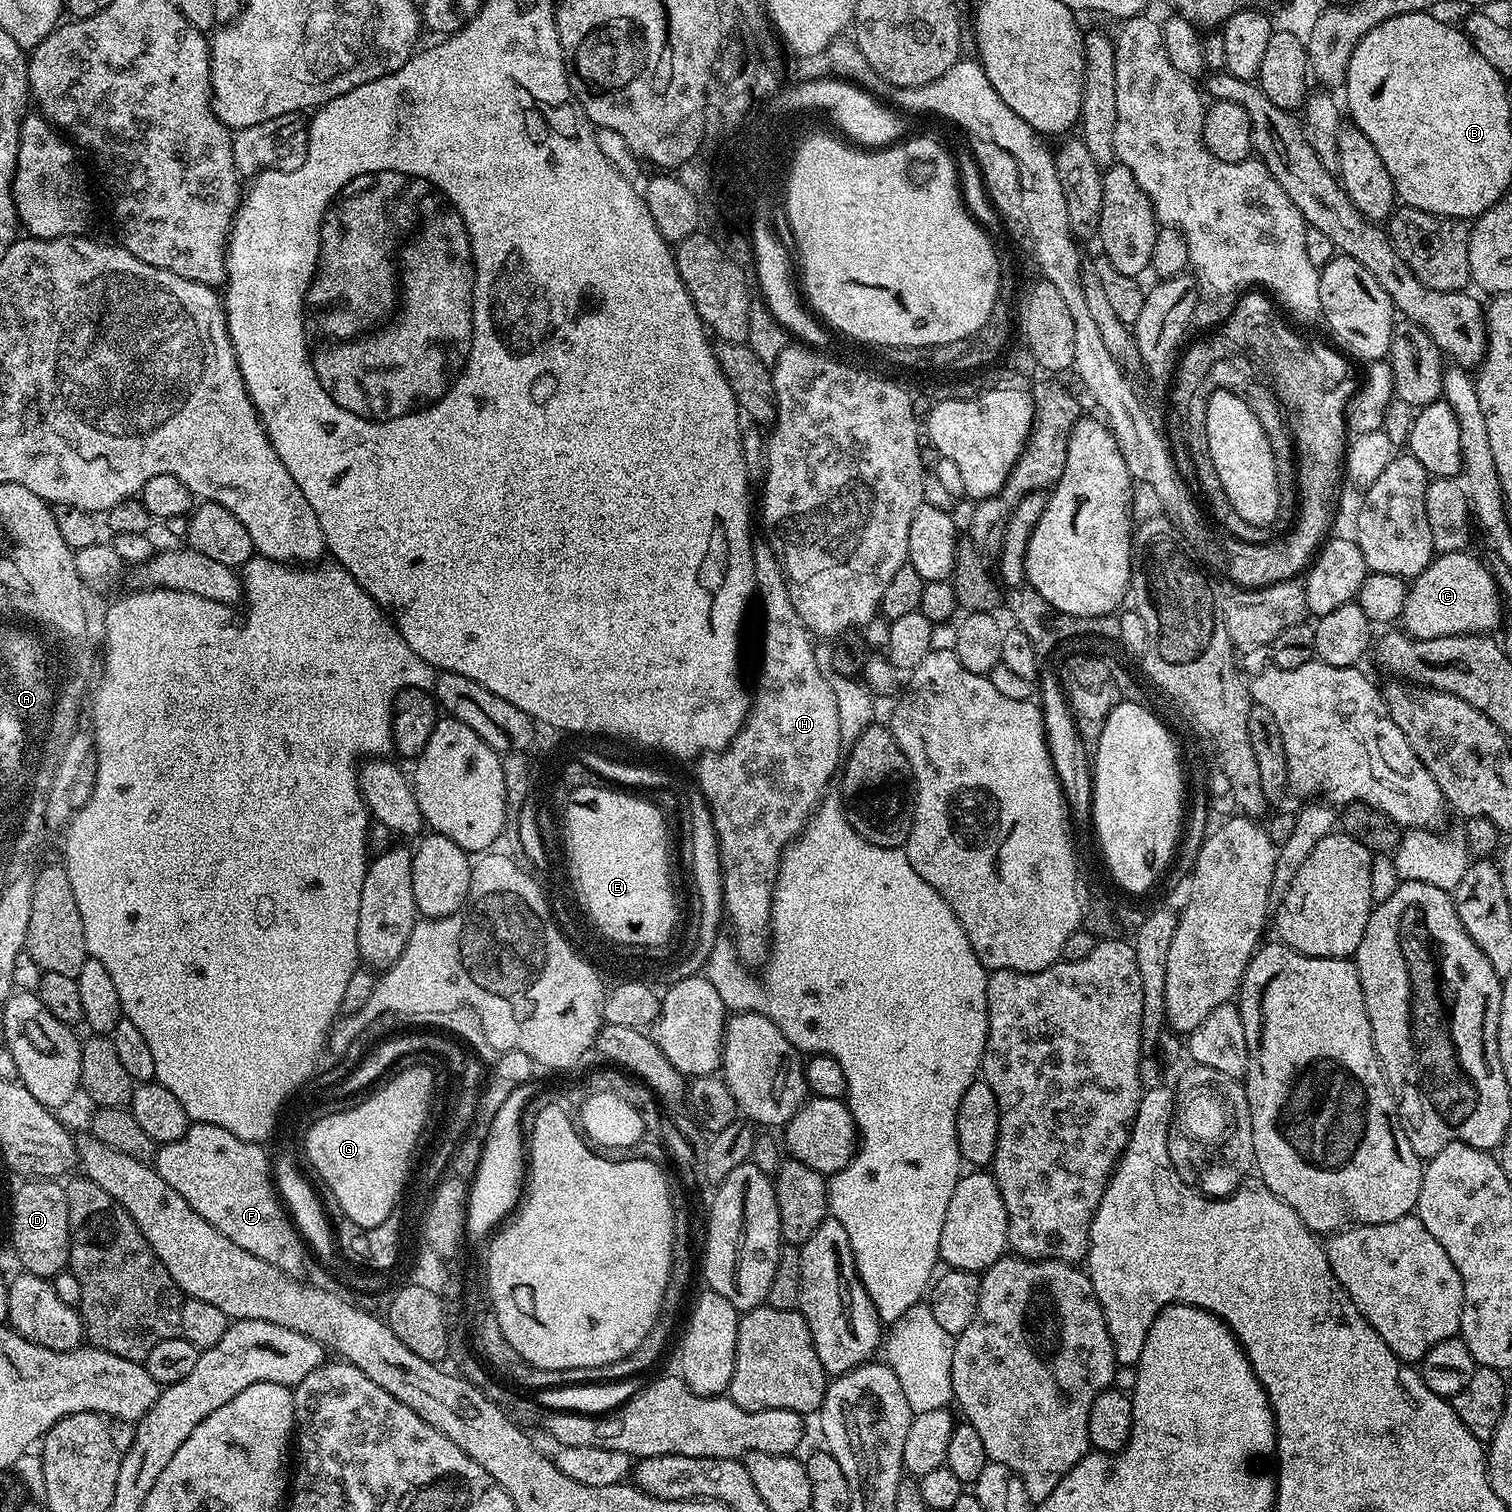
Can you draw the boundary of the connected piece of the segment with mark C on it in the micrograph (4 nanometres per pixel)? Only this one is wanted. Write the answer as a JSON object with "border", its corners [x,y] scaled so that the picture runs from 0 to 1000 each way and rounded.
{"border":[[[971,364],[965,365],[953,365],[948,370],[940,380],[933,384],[931,395],[929,399],[927,408],[928,417],[937,423],[945,423],[952,421],[976,421],[977,419],[987,419],[993,413],[993,390],[989,386],[986,375],[981,373],[976,368],[973,368]]]}

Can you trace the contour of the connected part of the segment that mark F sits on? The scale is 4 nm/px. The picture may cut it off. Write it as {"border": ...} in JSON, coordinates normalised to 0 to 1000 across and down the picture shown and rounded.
{"border":[[[127,742],[120,753],[103,760],[102,772],[129,802],[134,803],[139,811],[147,813],[152,821],[165,827],[173,835],[185,836],[190,841],[200,841],[202,839],[202,823],[184,790],[181,768],[173,760],[172,757],[155,753],[147,745]]]}

